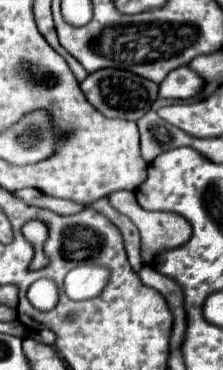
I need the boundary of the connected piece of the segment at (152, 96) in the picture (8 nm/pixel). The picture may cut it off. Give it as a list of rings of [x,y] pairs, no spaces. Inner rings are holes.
[[[121,69],[95,71],[81,83],[81,91],[85,93],[87,101],[101,115],[111,117],[111,119],[125,119],[125,121],[139,121],[139,117],[143,117],[151,109],[153,101],[157,99],[157,89],[159,89],[157,83],[147,81],[135,73],[121,71]]]

